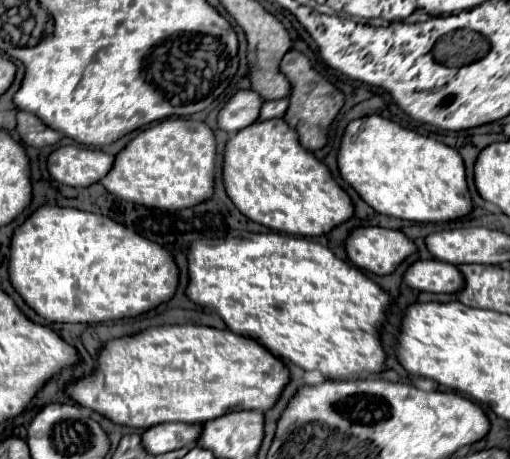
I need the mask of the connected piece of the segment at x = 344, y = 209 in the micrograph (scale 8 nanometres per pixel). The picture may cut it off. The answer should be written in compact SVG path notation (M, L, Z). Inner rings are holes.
M283 119L261 121L231 135L227 149L223 153L223 179L231 201L239 207L243 215L247 215L255 223L261 223L269 229L283 231L289 235L301 235L301 237L327 235L337 225L349 221L355 211L349 193L337 183L329 167L321 163L311 151L301 147L297 131L291 129Z

